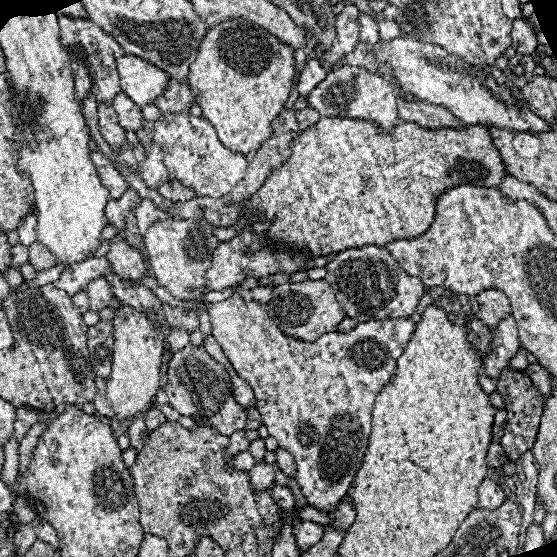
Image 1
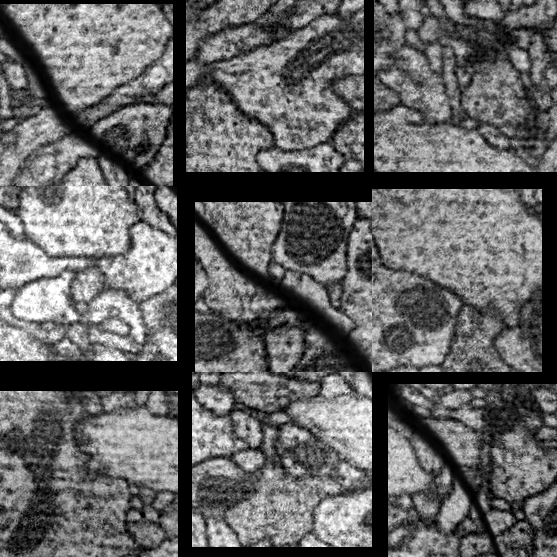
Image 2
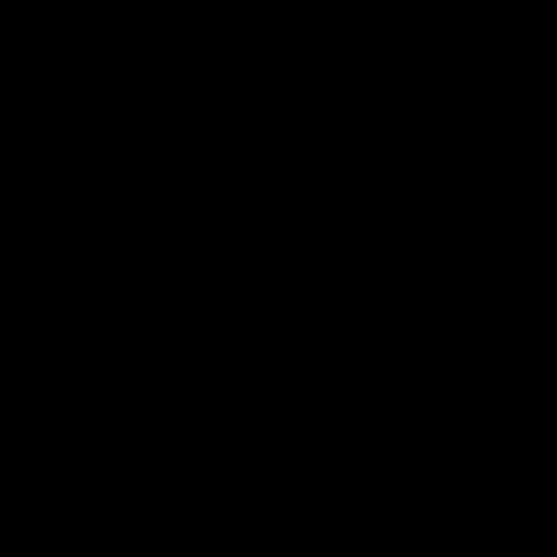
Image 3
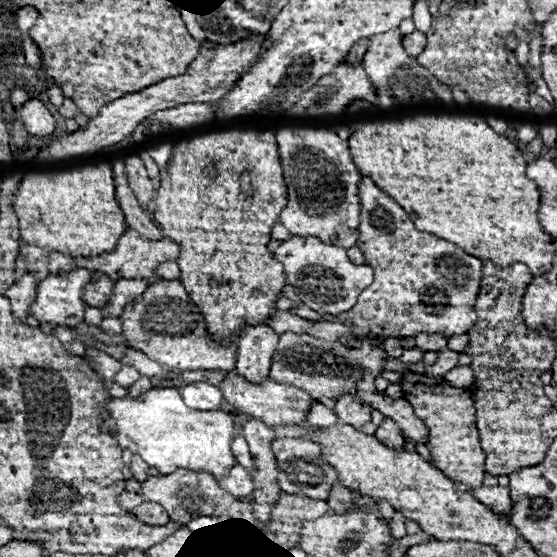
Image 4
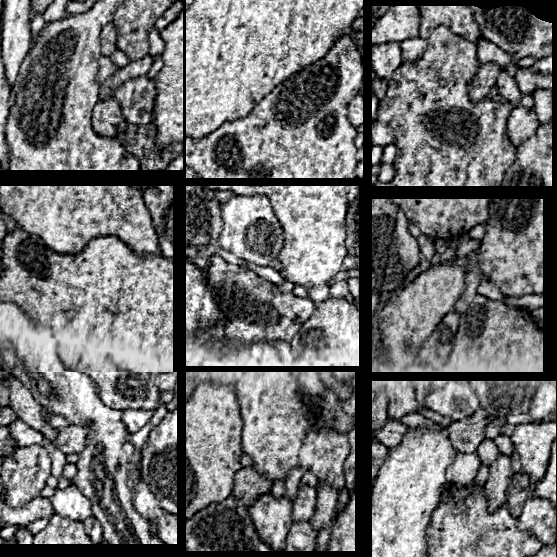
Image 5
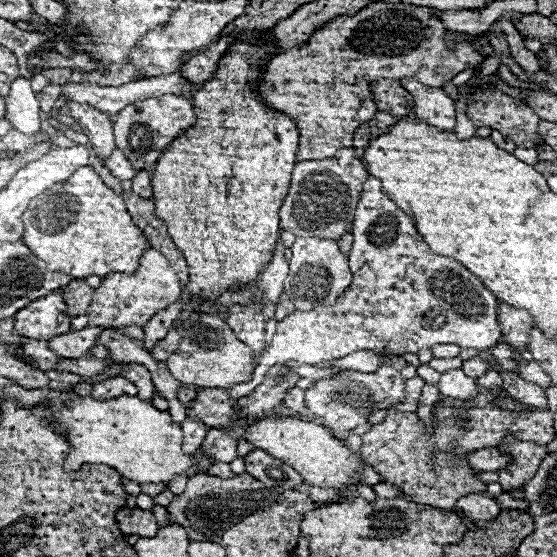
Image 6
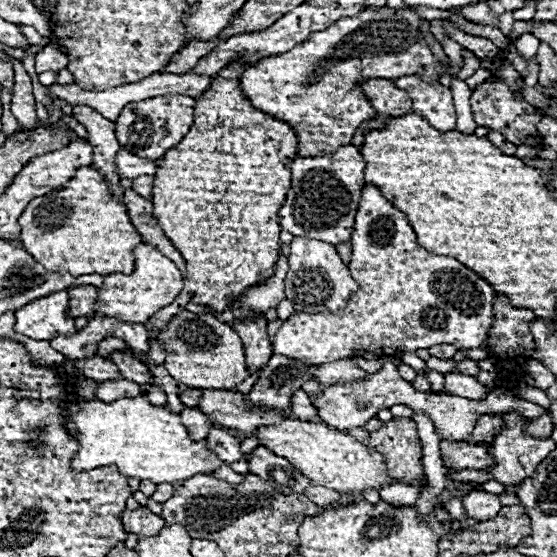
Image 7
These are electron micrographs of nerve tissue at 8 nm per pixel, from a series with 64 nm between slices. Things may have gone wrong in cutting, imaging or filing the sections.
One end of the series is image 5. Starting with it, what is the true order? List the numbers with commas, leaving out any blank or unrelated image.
5, 1, 6, 7, 2, 4

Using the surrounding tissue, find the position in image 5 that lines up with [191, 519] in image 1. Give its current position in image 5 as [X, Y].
[472, 131]

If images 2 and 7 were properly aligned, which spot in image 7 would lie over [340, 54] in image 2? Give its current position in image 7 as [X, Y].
[359, 58]

